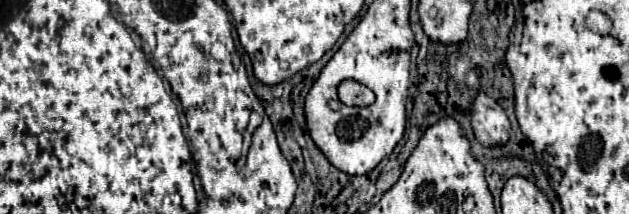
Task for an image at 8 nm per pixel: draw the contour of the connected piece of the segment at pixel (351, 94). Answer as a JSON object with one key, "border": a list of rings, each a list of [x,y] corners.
{"border":[[[343,80],[337,86],[337,94],[345,106],[369,106],[375,100],[375,94],[357,80]]]}

